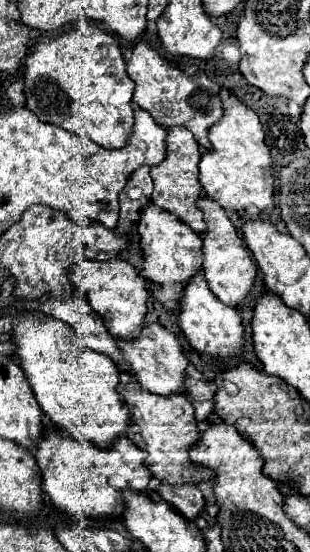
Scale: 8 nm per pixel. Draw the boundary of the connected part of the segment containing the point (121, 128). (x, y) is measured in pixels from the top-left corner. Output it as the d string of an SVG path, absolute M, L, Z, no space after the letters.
M80 23L54 39L42 39L36 45L34 53L26 57L24 73L26 107L32 113L36 113L40 121L72 131L80 137L88 137L90 141L98 143L104 149L122 149L128 143L134 127L132 93L134 81L126 73L126 63L116 37L112 37L110 33L102 31L92 23Z

